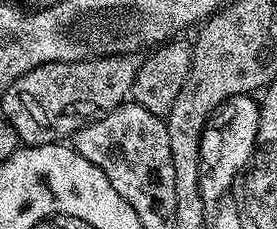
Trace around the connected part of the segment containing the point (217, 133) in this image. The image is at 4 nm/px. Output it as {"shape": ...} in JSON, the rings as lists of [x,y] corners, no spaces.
{"shape":[[[230,95],[207,119],[201,137],[201,169],[199,188],[201,201],[213,209],[221,197],[236,186],[241,172],[251,162],[257,141],[259,103],[251,95]]]}

